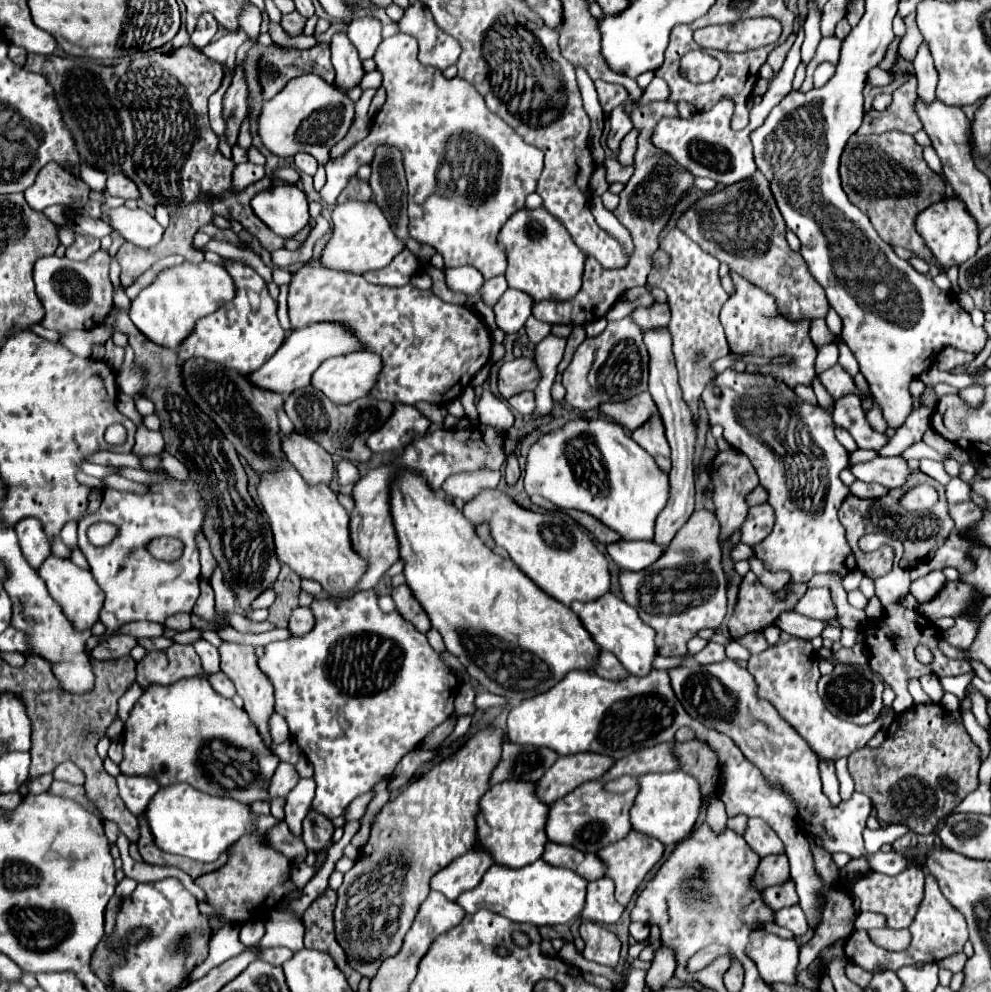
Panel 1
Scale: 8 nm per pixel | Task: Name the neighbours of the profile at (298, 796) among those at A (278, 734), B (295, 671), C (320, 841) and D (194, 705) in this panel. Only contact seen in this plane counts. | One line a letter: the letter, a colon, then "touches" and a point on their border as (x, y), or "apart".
A: apart
B: touches (314, 792)
C: touches (302, 822)
D: touches (283, 808)

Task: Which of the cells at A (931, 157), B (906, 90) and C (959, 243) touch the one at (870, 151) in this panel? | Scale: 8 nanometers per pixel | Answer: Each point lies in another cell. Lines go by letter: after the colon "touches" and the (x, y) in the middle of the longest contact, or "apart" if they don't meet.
A: touches (928, 165)
B: touches (886, 131)
C: touches (922, 236)

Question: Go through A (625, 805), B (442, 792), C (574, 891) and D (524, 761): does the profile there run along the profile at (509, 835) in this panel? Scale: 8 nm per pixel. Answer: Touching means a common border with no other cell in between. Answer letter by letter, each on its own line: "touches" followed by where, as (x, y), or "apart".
A: touches (546, 823)
B: touches (477, 815)
C: touches (517, 867)
D: touches (513, 779)

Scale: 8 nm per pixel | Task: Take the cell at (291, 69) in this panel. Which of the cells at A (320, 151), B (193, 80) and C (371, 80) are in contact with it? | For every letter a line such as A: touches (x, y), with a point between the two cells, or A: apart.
A: touches (297, 77)
B: apart
C: apart

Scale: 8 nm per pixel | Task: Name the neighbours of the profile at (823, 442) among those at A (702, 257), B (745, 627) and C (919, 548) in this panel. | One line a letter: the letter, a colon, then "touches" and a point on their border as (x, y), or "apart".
A: touches (705, 387)
B: touches (800, 581)
C: touches (842, 524)

